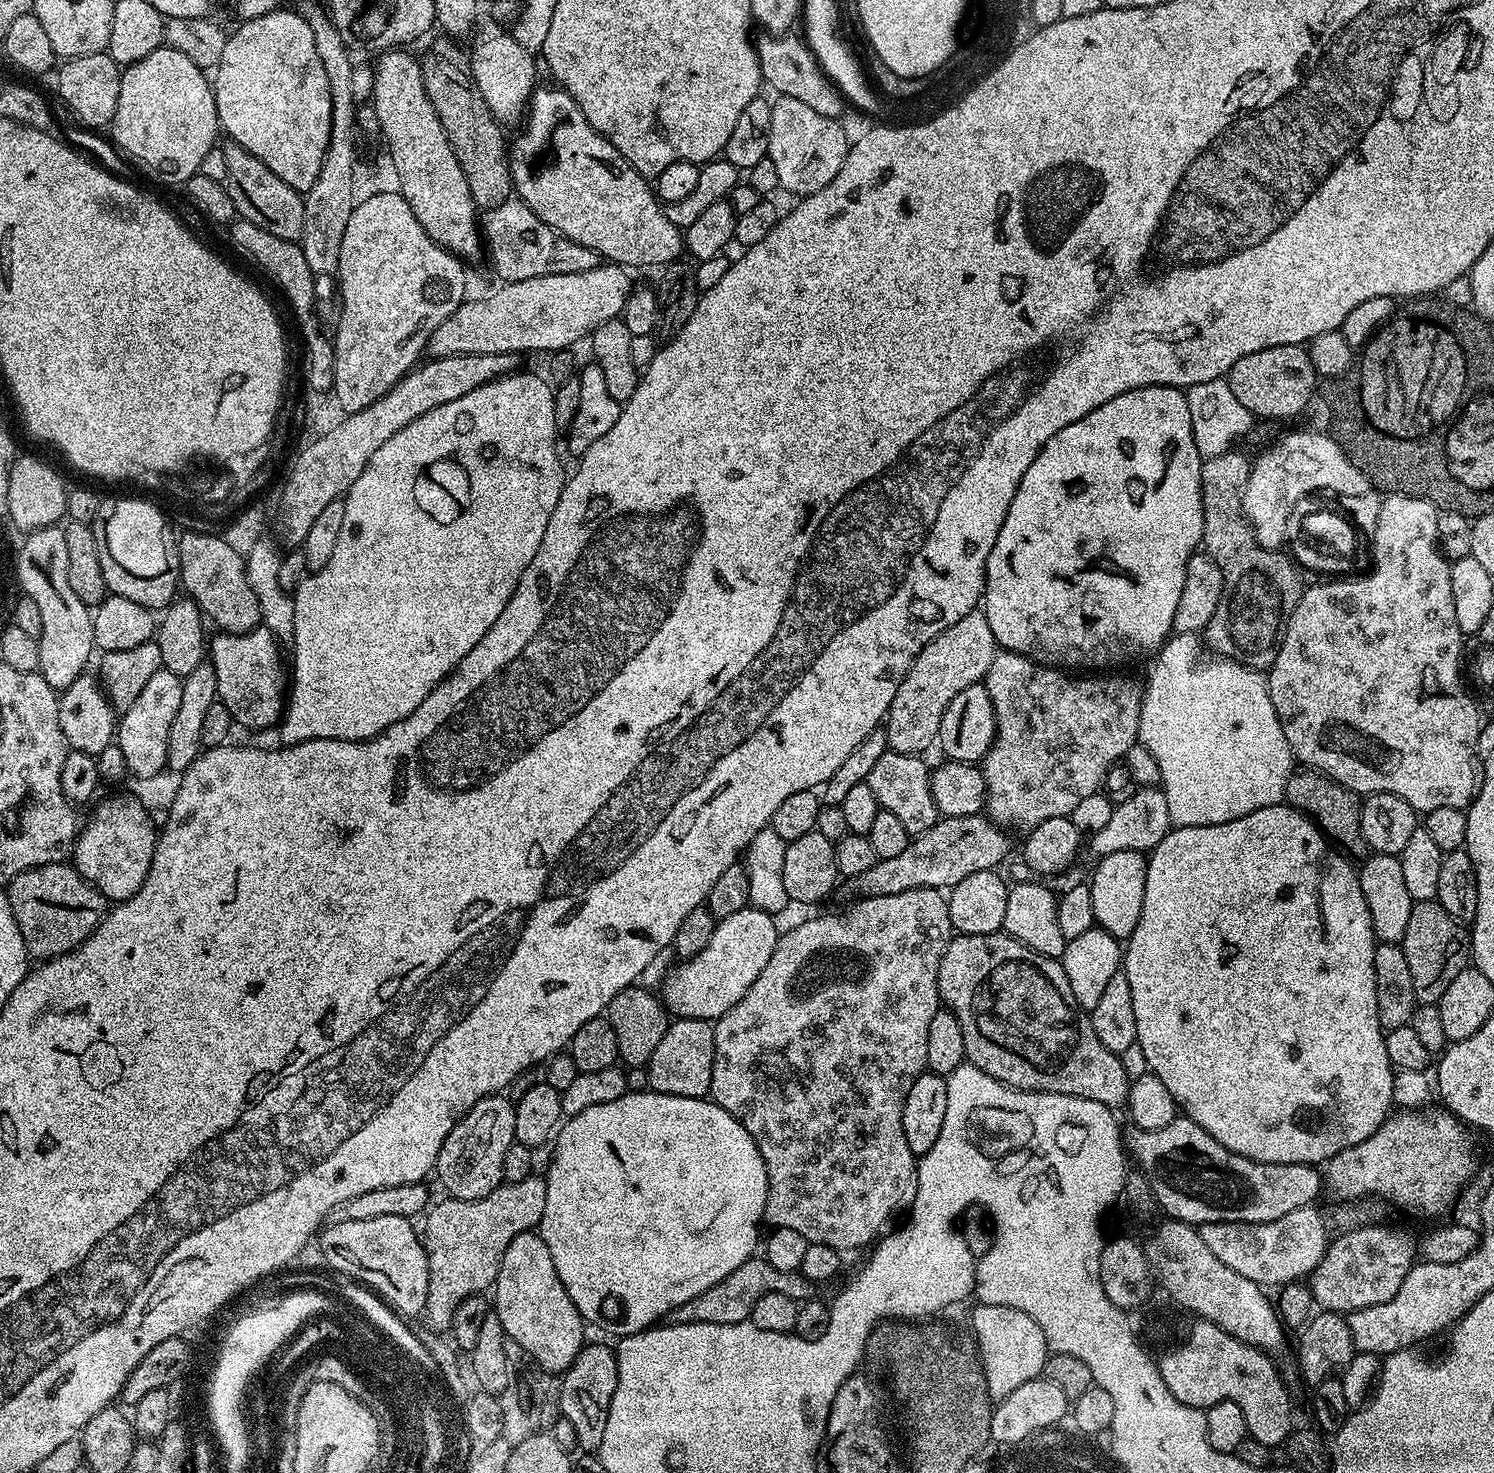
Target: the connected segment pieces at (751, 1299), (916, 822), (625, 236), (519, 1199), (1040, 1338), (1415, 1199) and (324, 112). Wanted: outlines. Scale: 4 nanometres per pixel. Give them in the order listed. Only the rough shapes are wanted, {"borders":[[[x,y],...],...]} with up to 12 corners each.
{"borders":[[[753,1258],[706,1294],[682,1302],[670,1324],[742,1324],[754,1302],[786,1294],[800,1302],[809,1281]],[[891,750],[867,783],[921,836],[938,819],[929,765]],[[537,87],[511,141],[515,195],[633,270],[681,229],[563,88]],[[546,1179],[502,1182],[423,1217],[422,1316],[448,1330],[539,1225]],[[977,1303],[972,1329],[993,1401],[1049,1356],[1034,1318]],[[1443,1107],[1396,1110],[1326,1164],[1340,1200],[1440,1216],[1476,1172]],[[267,12],[214,70],[223,135],[305,194],[330,142],[310,26]]]}

